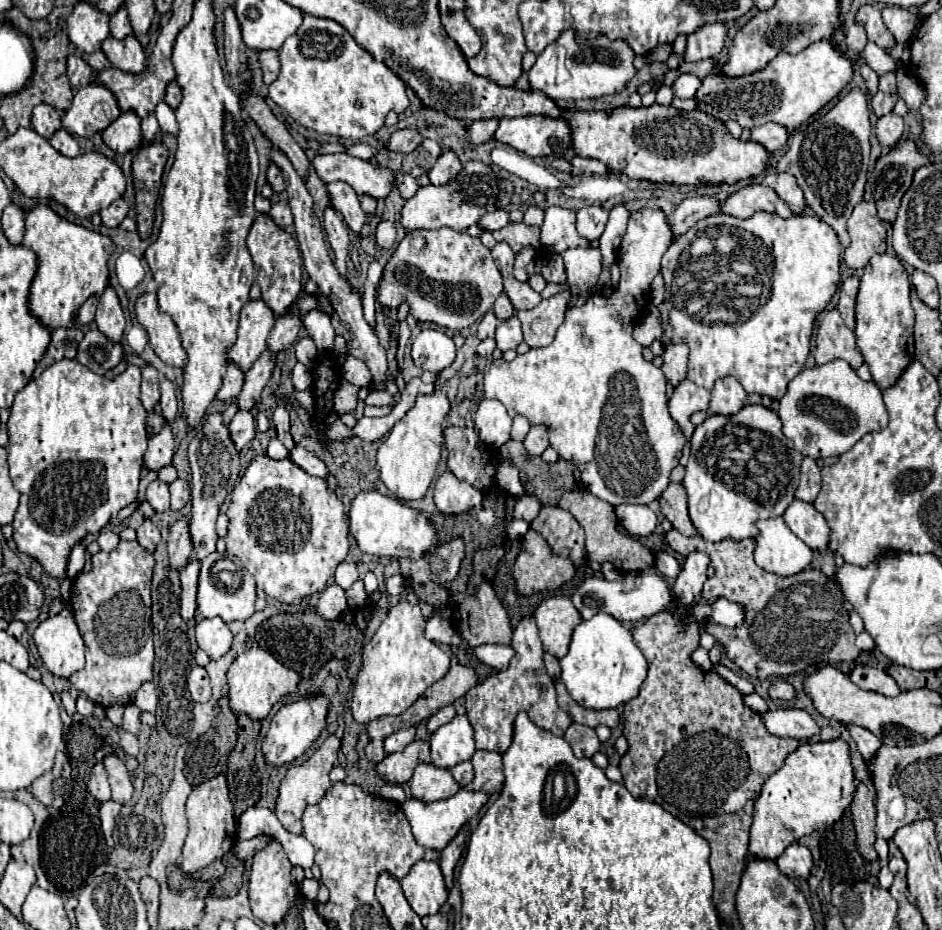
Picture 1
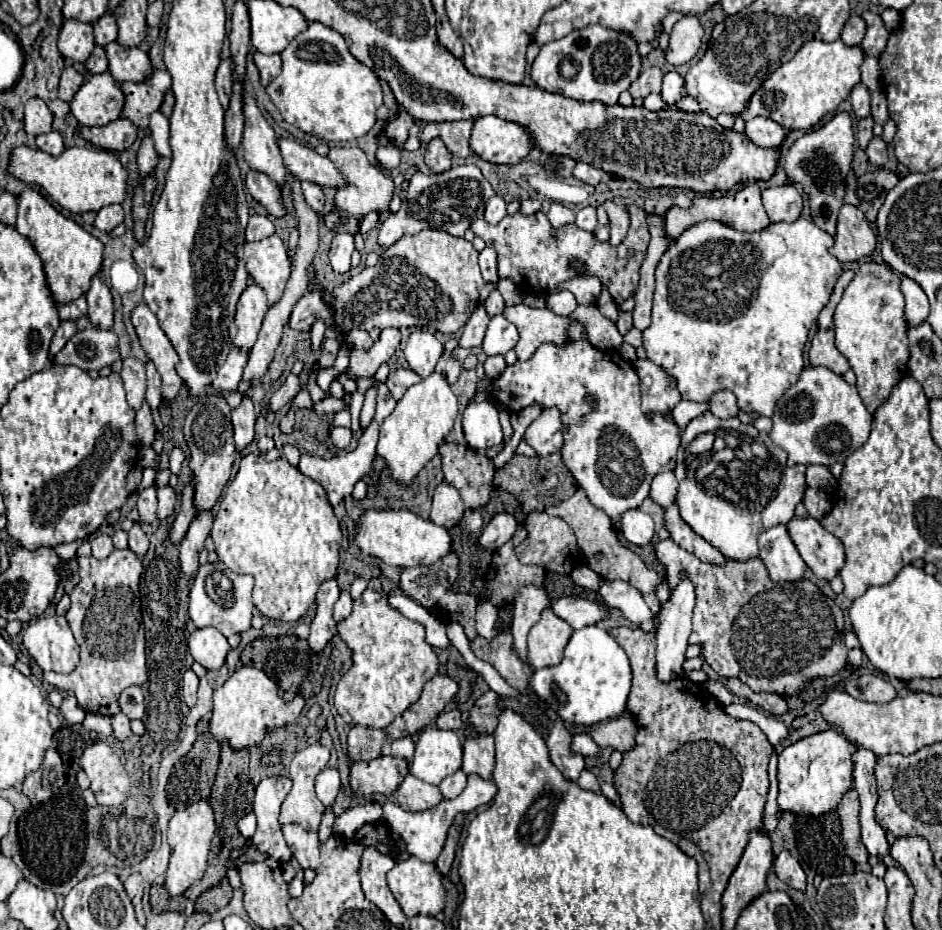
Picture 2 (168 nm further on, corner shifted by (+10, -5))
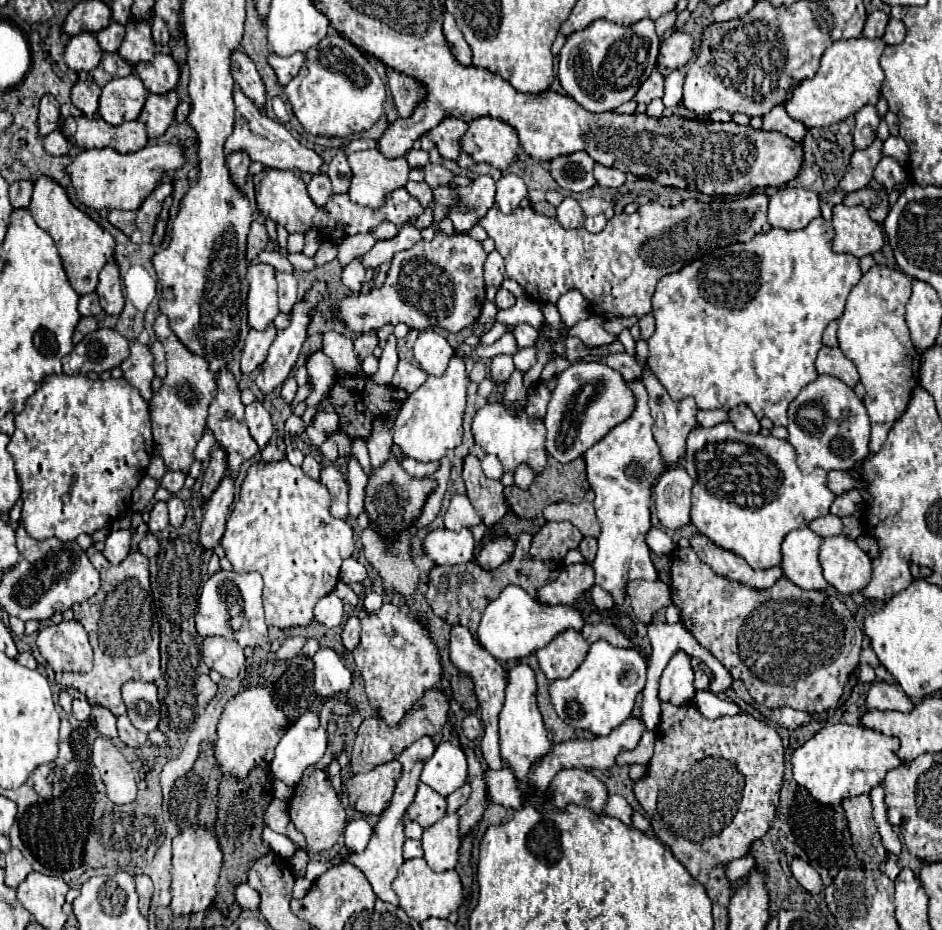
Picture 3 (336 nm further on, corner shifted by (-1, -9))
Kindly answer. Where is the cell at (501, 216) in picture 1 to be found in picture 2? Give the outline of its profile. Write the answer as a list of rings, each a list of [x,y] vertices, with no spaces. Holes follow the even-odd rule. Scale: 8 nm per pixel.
[[[493,196],[489,202],[487,202],[487,206],[485,206],[485,222],[487,224],[499,224],[503,218],[505,218],[505,202],[503,202],[503,198],[499,198],[499,196]]]

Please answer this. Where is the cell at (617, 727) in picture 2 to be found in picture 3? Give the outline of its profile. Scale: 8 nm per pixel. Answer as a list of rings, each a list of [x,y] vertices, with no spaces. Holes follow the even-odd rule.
[[[644,732],[642,738],[640,738],[640,742],[638,742],[638,746],[634,750],[622,752],[618,756],[618,764],[620,766],[632,766],[632,764],[646,766],[648,760],[652,758],[652,754],[654,754],[654,738],[656,738],[654,732]]]

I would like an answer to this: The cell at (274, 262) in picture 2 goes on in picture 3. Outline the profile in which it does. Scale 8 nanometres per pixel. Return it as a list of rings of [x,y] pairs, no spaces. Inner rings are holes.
[[[276,272],[276,280],[278,280],[278,308],[280,312],[290,312],[298,300],[296,278],[292,274]]]

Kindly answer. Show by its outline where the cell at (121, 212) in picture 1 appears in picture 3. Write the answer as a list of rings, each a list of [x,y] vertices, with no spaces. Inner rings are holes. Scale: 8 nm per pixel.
[[[112,210],[108,216],[110,224],[120,228],[126,236],[130,236],[136,230],[136,212],[126,212],[126,210]]]

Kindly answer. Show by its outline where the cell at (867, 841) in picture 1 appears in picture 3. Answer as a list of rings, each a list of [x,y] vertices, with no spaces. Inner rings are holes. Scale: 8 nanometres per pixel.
[[[862,794],[856,798],[846,798],[842,802],[848,830],[852,836],[852,848],[858,860],[862,862],[884,862],[888,852],[882,846],[880,832],[876,828],[876,822],[872,818],[872,802],[870,796]]]

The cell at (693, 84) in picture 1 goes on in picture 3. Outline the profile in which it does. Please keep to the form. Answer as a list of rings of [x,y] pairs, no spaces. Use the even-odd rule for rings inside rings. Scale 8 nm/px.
[[[672,70],[664,80],[662,102],[666,108],[672,108],[682,100],[682,86],[684,86],[684,76],[678,70]]]

